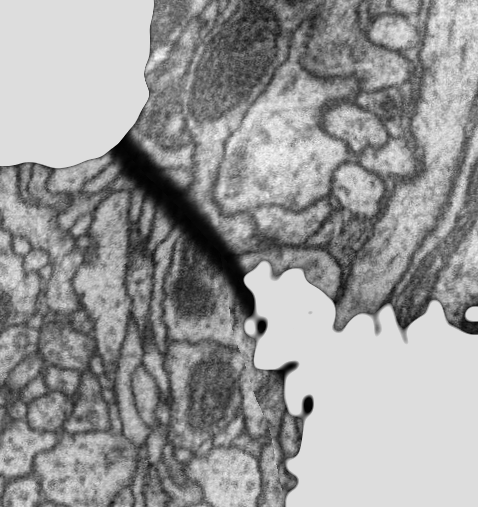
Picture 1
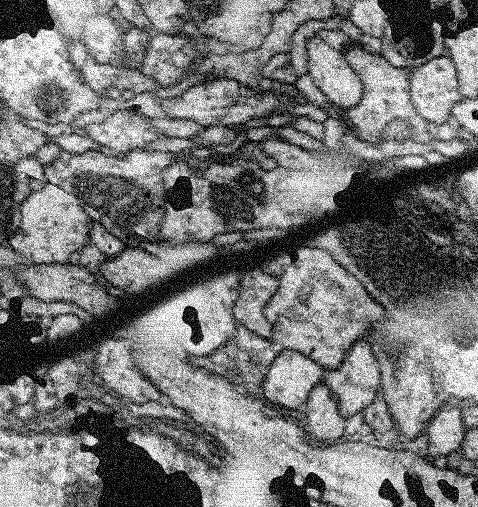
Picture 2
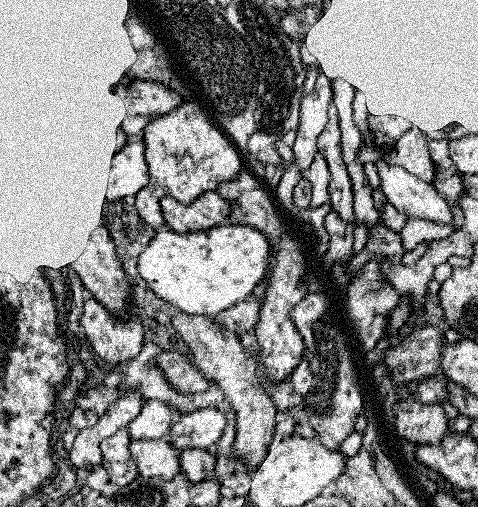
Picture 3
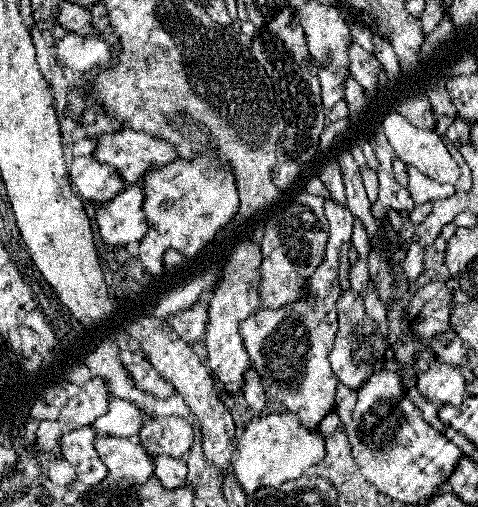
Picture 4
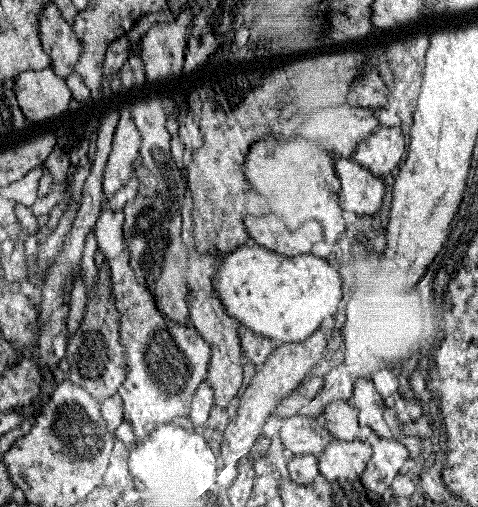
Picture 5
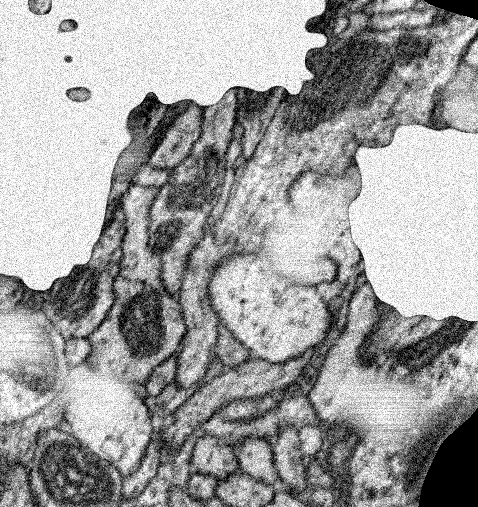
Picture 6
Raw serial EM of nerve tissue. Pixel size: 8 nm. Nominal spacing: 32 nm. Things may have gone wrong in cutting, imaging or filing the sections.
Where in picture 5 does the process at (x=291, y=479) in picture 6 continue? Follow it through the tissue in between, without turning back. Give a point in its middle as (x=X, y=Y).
(x=381, y=419)

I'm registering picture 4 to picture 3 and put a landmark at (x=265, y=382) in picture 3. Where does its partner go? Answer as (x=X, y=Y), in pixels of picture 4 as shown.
(x=221, y=398)

